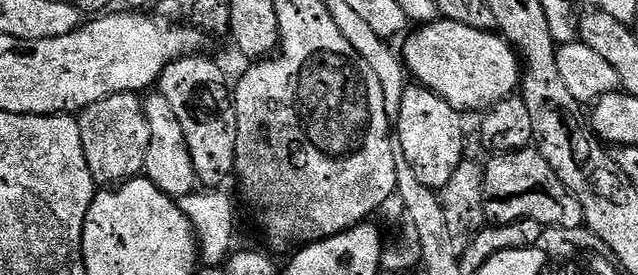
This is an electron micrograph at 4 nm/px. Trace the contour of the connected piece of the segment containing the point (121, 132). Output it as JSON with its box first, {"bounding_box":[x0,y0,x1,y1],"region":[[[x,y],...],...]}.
{"bounding_box":[77,93,150,187],"region":[[[135,93],[116,94],[85,107],[77,116],[83,151],[97,186],[112,187],[137,178],[144,169],[150,131],[143,100]]]}

